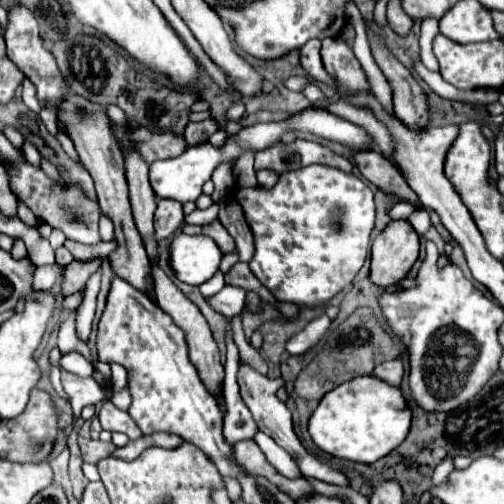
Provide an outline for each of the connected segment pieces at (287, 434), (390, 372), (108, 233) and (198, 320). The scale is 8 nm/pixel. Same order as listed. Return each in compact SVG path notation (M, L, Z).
M240 363L240 371L238 371L238 385L240 385L240 395L246 403L246 407L250 409L256 425L260 431L264 431L266 435L270 435L280 447L284 447L292 459L298 463L300 471L306 475L306 477L312 477L312 479L320 479L320 481L328 481L328 483L334 483L334 485L346 485L348 483L348 477L340 471L334 471L330 469L328 465L320 463L316 457L308 455L306 449L302 447L302 443L298 441L296 433L294 433L294 425L292 425L292 415L288 411L288 407L276 397L276 391L284 385L284 379L268 379L264 375L260 375L258 371L250 369L248 365Z
M394 359L394 361L378 365L372 375L378 377L378 379L382 379L382 381L386 381L386 383L390 383L392 387L398 387L400 381L402 381L402 377L404 377L404 365L402 365L400 359Z
M102 213L102 217L100 217L100 235L102 235L102 241L114 239L114 225L112 225L110 217L106 217L104 213Z
M154 265L152 273L154 273L154 279L156 279L156 289L154 289L154 293L156 293L156 303L158 303L160 309L164 309L164 311L174 319L174 323L176 323L178 327L182 327L184 333L188 335L190 359L192 359L192 363L194 363L196 369L198 369L200 381L202 381L204 387L210 391L210 395L218 399L218 407L220 407L222 415L226 415L226 401L224 401L224 397L222 397L224 367L222 367L222 363L220 363L218 347L216 347L216 341L212 339L212 333L210 333L210 327L208 327L206 319L202 317L202 313L198 311L198 307L196 307L190 299L186 299L186 297L172 285L172 281L162 273L162 269L160 269L158 265Z

